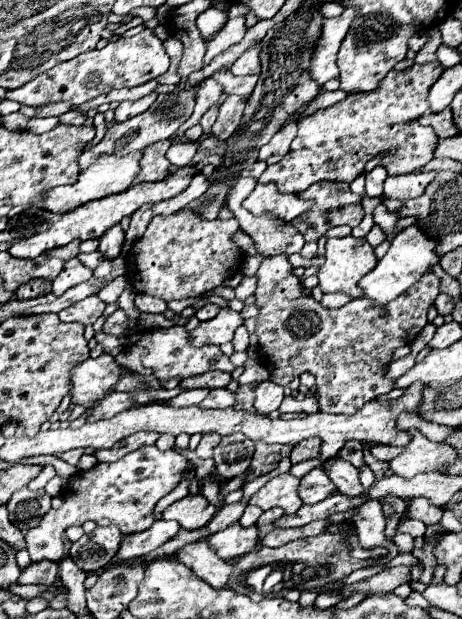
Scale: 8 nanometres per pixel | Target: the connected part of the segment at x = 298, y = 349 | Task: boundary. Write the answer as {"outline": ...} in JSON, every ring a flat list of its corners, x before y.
{"outline":[[288,256,264,258,258,268,258,288,254,296,256,296,256,306,260,308,256,316,256,336,258,336,260,356,272,364,268,380,285,387,295,377,310,372,316,376,321,412,356,414,366,402,394,388,394,380,386,378,392,354,396,348,412,344,418,332,428,324,426,312,438,294,440,294,440,280,434,274,424,274,424,278,420,278,412,288,408,288,404,294,400,294,396,300,384,306,372,306,370,300,358,298,350,300,342,308,330,310,324,308,320,302,316,302,310,294,304,294,300,278,292,274,292,264,288,262]]}

